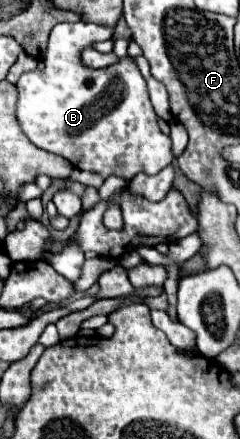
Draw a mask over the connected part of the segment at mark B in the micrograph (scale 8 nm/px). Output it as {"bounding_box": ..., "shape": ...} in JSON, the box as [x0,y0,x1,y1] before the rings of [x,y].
{"bounding_box":[16,21,174,179],"shape":[[[84,21],[58,23],[50,33],[44,69],[24,73],[16,83],[20,93],[16,117],[24,133],[36,147],[66,157],[76,169],[96,171],[104,179],[108,175],[132,179],[138,171],[144,171],[146,175],[156,175],[160,169],[174,161],[174,155],[170,149],[170,137],[164,135],[156,123],[156,113],[150,103],[146,79],[140,75],[138,67],[132,63],[130,57],[124,57],[116,65],[110,65],[106,69],[90,69],[82,61],[82,51],[98,41],[110,39],[112,31],[112,27]]]}

